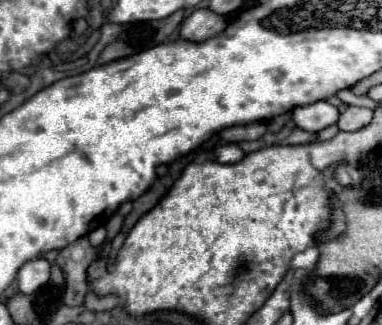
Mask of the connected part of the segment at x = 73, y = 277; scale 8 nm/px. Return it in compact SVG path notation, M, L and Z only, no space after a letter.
M87 236L79 238L77 242L61 248L57 252L55 264L61 268L65 276L65 294L63 302L67 306L79 306L83 304L85 294L89 292L87 284L87 268L93 260L97 260L99 248L93 248L87 240Z

